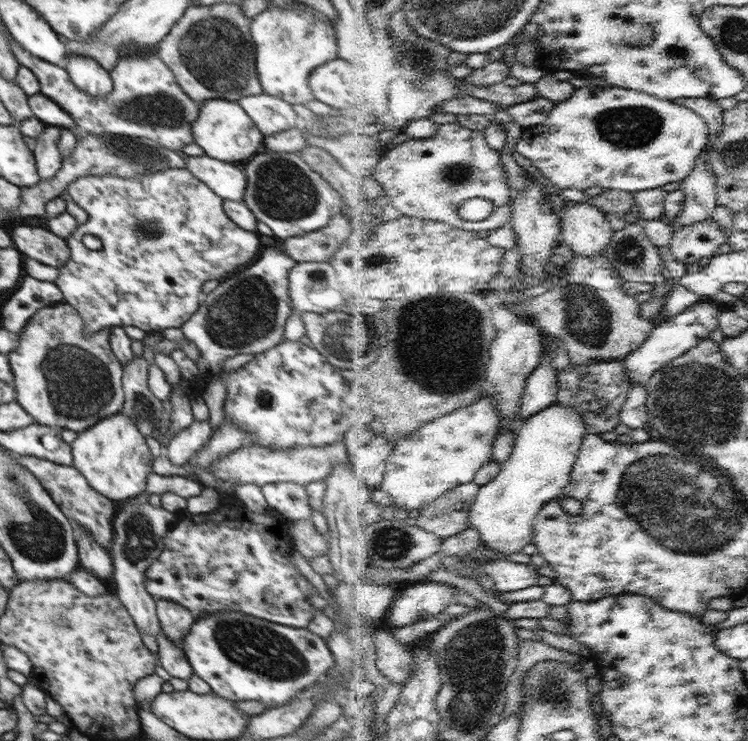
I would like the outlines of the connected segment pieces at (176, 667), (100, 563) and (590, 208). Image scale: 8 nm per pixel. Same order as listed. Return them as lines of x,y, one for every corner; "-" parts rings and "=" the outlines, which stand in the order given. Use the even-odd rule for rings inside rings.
163,632
158,633
156,642
158,644
158,664
174,678
189,680
193,670
183,649
178,647
178,644
174,641
168,639
=
82,532
77,541
77,554
82,569
106,582
113,577
113,562
101,547
90,534
=
585,202
570,205
561,217
562,240
586,257
604,253
615,240
617,231
612,228
608,213
596,204

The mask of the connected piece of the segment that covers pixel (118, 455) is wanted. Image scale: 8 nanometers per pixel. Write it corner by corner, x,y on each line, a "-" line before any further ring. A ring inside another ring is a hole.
122,413
112,414
77,433
71,450
76,470
86,477
96,492
111,501
128,500
142,494
147,488
147,478
152,473
152,462
157,455
132,418

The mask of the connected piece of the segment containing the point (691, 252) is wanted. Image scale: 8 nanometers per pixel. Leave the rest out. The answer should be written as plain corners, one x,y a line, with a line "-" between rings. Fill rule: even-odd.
710,217
697,225
676,228
671,249
686,264
705,263
719,253
722,244
730,240
731,234
722,229
715,217

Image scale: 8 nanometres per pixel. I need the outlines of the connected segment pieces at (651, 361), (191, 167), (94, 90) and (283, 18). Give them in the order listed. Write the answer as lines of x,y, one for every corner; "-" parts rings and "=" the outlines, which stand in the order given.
705,299
688,308
683,314
667,318
666,321
658,325
652,332
652,337
643,345
643,349
638,350
626,360
632,384
642,383
642,385
648,386
651,384
652,377
669,362
683,357
684,354
698,347
702,341
710,338
712,332
720,327
724,311
724,306
710,299
=
184,156
186,169
210,187
223,200
243,202
246,175
235,163
203,156
=
68,55
64,67
76,87
92,96
104,96
114,87
109,72
92,57
=
296,3
286,7
270,5
256,15
250,24
250,35
252,35
252,42
256,45
256,68
263,92
282,98
290,104
305,105
310,100
314,100
312,91
308,87
308,78
315,68
338,58
335,27
336,22
332,18
306,4
301,6

